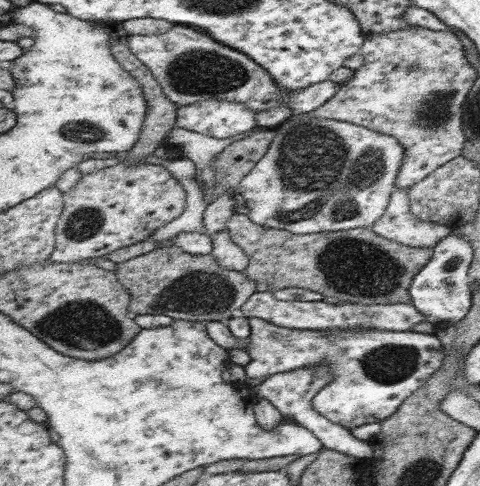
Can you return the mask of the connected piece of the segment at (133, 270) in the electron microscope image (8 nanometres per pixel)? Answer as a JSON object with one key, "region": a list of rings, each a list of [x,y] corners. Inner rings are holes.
{"region":[[[174,245],[142,254],[129,262],[117,264],[115,271],[121,285],[133,295],[130,312],[136,315],[164,315],[190,322],[226,322],[257,293],[257,284],[243,271],[227,270],[211,254],[198,256]],[[140,290],[140,308],[138,308]]]}

